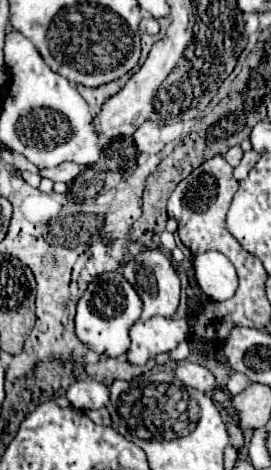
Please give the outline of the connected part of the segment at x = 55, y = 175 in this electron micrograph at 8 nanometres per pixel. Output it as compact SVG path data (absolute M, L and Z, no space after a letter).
M62 162L60 166L40 170L40 176L42 178L50 178L52 182L66 182L66 184L70 184L80 172L82 172L82 168L78 164L74 164L74 162Z

